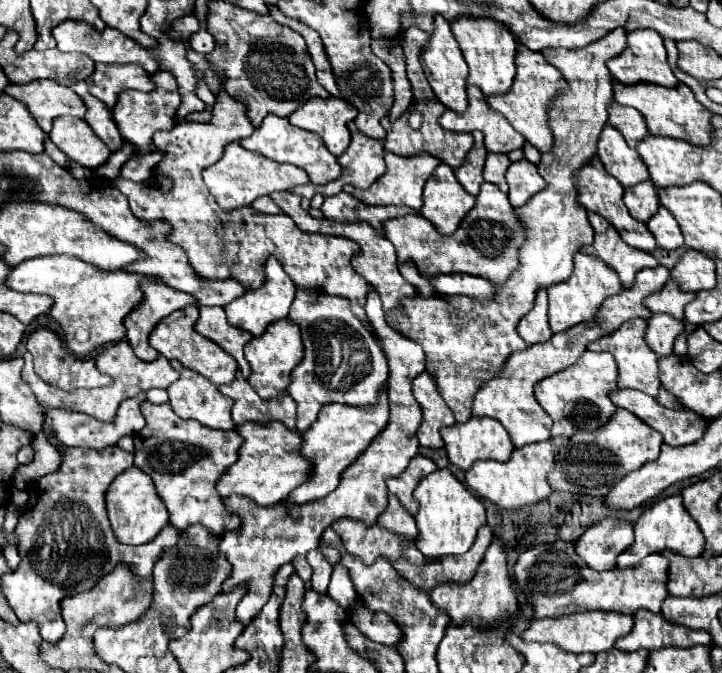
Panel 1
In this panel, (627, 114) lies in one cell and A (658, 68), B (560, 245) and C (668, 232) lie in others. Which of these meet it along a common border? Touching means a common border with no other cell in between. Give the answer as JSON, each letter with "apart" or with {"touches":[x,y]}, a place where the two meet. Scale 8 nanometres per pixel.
{"A":"apart","B":{"touches":[607,112]},"C":"apart"}

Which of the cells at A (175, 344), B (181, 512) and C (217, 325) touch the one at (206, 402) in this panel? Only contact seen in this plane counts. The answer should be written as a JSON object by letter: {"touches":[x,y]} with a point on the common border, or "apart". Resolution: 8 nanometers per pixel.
{"A":{"touches":[195,371]},"B":{"touches":[197,420]},"C":"apart"}

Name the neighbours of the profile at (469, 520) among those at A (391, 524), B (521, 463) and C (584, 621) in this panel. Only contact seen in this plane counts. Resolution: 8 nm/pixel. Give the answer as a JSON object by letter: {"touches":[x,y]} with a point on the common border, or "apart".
{"A":{"touches":[416,527]},"B":{"touches":[473,492]},"C":"apart"}

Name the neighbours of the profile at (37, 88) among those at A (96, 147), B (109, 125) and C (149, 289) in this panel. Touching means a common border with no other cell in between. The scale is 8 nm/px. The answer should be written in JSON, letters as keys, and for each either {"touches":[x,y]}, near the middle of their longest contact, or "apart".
{"A":{"touches":[63,116]},"B":{"touches":[81,99]},"C":"apart"}

